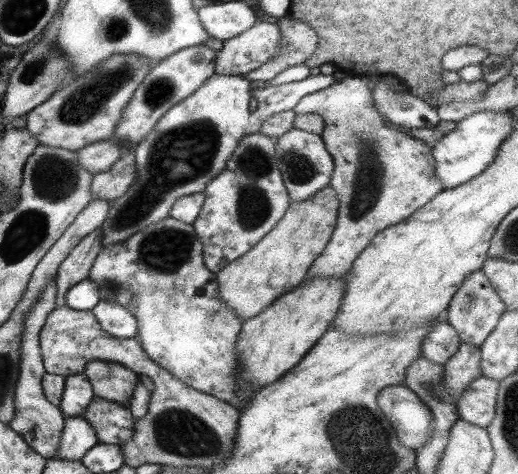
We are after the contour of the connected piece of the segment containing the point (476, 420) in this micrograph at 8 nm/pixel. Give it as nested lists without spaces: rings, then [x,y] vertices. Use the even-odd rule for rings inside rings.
[[[488,377],[471,380],[456,399],[460,419],[477,427],[487,427],[494,416],[499,382]]]

